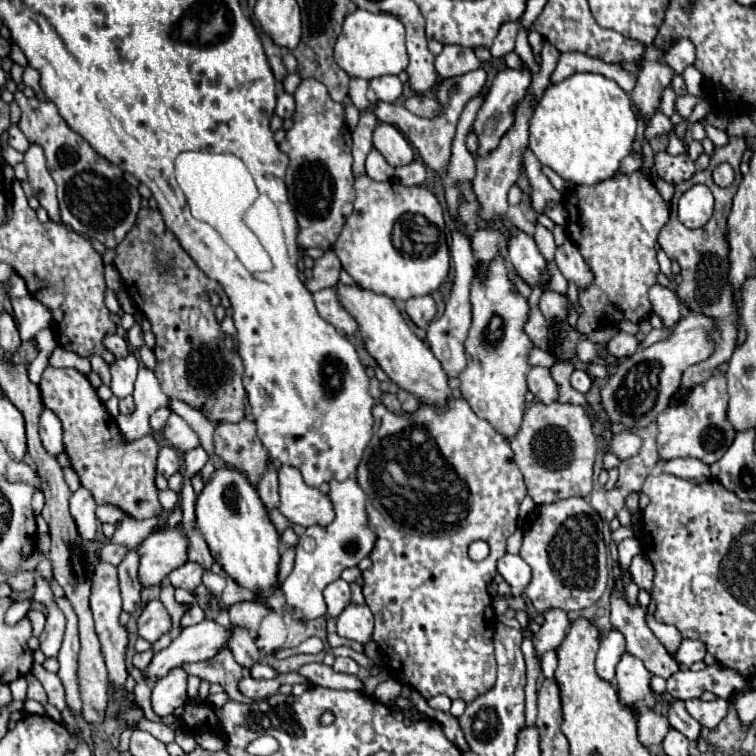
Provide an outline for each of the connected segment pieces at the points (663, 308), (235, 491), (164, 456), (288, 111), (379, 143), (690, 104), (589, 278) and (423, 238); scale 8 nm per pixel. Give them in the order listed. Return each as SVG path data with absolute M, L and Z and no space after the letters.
M659 283L653 285L649 289L649 301L653 305L653 311L661 317L663 325L669 329L673 327L679 319L681 319L681 313L679 313L679 299L677 295L667 289L667 287L661 287Z
M223 467L211 477L197 499L197 529L205 537L213 559L221 565L227 577L239 587L253 593L275 591L279 581L279 533L271 523L265 505L261 503L255 487L237 469Z
M163 447L159 451L157 457L157 473L163 475L165 479L169 479L173 473L177 473L181 469L181 457L179 451L173 447Z
M283 93L277 97L277 111L275 111L281 119L291 119L295 113L295 99L289 93Z
M379 123L373 131L373 145L383 153L391 167L409 165L413 161L413 147L401 135L401 131L389 123Z
M679 95L677 99L675 99L675 111L683 117L683 119L687 119L691 113L693 113L693 107L697 105L697 97L693 97L693 95Z
M567 239L565 245L557 247L557 251L555 251L555 263L557 263L559 271L561 271L571 283L575 283L577 287L585 289L585 287L589 287L589 285L593 283L593 271L591 271L591 267L585 263L583 255L579 253L577 245L575 245L571 239Z
M359 175L355 179L355 209L347 219L333 251L343 263L343 269L363 287L395 301L407 301L417 295L429 295L439 289L449 273L451 259L445 241L445 221L443 209L437 197L425 187L405 187L399 181L373 181L369 175Z

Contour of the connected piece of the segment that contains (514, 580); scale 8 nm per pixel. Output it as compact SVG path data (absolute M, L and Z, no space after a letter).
M505 553L505 555L497 561L497 571L499 571L501 577L511 585L511 597L523 595L523 589L525 589L527 583L531 581L531 567L529 567L519 555Z

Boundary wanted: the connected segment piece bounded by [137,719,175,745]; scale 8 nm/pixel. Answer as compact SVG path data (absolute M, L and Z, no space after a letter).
M143 719L143 721L137 723L137 727L139 727L141 731L151 733L151 735L159 739L165 745L175 740L175 732L162 722L153 722L149 719Z

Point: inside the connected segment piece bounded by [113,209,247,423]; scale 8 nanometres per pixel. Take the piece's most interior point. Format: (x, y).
(197, 367)

